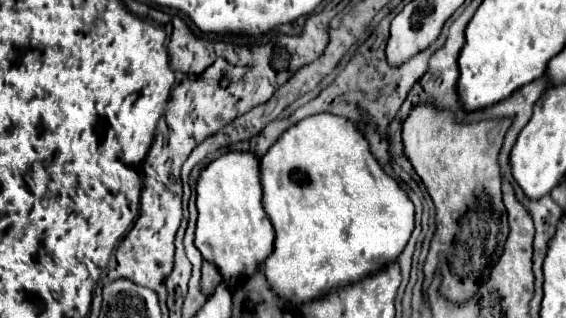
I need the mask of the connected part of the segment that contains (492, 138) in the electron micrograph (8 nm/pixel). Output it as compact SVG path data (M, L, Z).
M416 106L412 114L404 120L402 142L404 152L414 166L416 174L422 178L428 194L436 206L436 238L440 242L438 258L434 258L434 242L424 264L424 298L428 296L428 286L438 270L438 264L446 250L452 246L456 232L460 230L460 218L474 206L480 198L490 196L492 202L500 202L500 168L498 152L502 148L504 134L510 126L510 120L484 120L478 124L456 124L452 112L432 110L432 106Z

